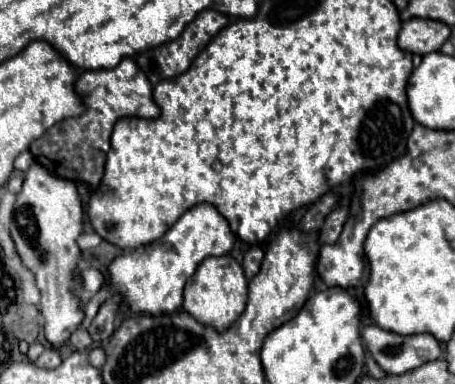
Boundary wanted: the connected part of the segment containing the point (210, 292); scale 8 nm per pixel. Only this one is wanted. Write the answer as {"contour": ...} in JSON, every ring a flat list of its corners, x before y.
{"contour":[[220,255,220,257,206,257,196,273,188,279,184,287,184,303,182,309,190,313,198,323,214,327,216,331,224,331,232,325,232,321,244,311,246,307,246,277,240,267,240,263,232,255]]}

